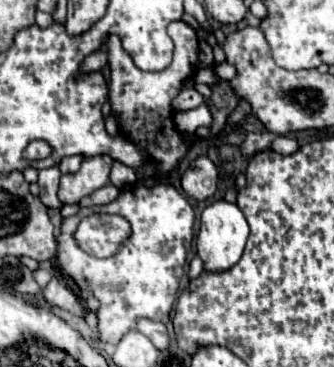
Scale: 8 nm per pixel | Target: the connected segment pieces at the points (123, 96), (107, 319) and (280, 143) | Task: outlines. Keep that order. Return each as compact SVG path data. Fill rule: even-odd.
M172 21L168 25L168 35L174 41L174 59L172 63L162 71L140 71L130 55L122 49L118 35L108 35L106 39L106 53L108 53L108 65L110 65L110 103L112 111L118 117L118 123L122 131L142 149L148 151L148 155L154 161L160 161L160 173L166 175L170 169L186 155L186 145L172 121L172 107L170 101L180 93L182 81L192 77L194 69L198 67L198 37L196 31L186 25L184 21Z
M168 183L154 185L132 185L120 191L120 195L108 203L90 209L80 209L76 215L62 219L58 235L58 265L60 269L76 279L80 287L100 301L98 329L104 343L116 345L128 331L136 329L138 319L146 317L152 321L166 323L174 305L180 277L184 275L182 265L186 261L192 235L194 235L194 211L188 199ZM90 213L114 213L122 215L130 223L130 237L122 241L118 253L106 259L86 255L74 241L74 231L82 217Z
M280 135L278 139L274 139L272 149L282 155L291 155L297 151L298 143L294 139ZM284 145L290 145L290 147L284 147Z

